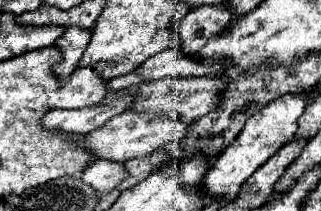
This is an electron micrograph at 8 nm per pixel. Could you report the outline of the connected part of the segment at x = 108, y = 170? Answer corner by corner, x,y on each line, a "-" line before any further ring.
95,159
79,173
79,179
85,181
87,185
91,185
99,193
109,193
125,179
125,175
127,175
127,171
125,171
123,163

